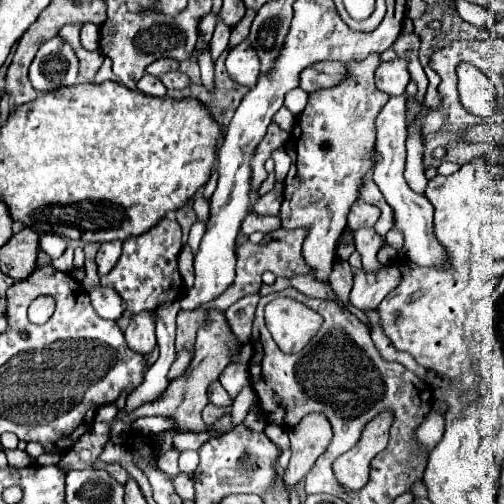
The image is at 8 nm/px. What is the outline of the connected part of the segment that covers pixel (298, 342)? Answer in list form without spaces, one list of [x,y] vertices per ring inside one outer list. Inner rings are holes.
[[[276,298],[266,306],[266,326],[282,352],[300,352],[322,326],[322,316],[292,298]]]

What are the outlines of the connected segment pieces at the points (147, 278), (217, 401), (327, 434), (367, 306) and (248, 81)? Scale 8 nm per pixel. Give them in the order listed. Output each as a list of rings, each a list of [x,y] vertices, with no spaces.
[[[162,218],[156,226],[152,226],[142,236],[130,238],[124,242],[122,256],[114,270],[100,278],[102,286],[114,288],[124,300],[130,314],[138,314],[142,310],[156,310],[164,302],[180,300],[186,286],[178,272],[178,254],[182,250],[182,230],[176,220]]]
[[[218,380],[208,388],[208,400],[210,400],[214,406],[220,406],[220,408],[232,406],[232,398],[228,396],[228,392],[222,388],[222,384],[220,384]]]
[[[310,414],[302,420],[302,424],[298,424],[298,428],[290,428],[288,436],[292,442],[292,456],[282,478],[286,490],[296,486],[306,472],[310,472],[318,456],[328,448],[332,440],[332,428],[326,424],[324,416]]]
[[[386,266],[380,272],[364,272],[358,270],[354,274],[354,286],[350,292],[350,304],[358,310],[376,310],[384,296],[394,290],[398,284],[400,270],[394,266]]]
[[[246,40],[234,46],[226,58],[226,70],[234,82],[242,86],[254,86],[260,74],[260,60],[256,50]]]

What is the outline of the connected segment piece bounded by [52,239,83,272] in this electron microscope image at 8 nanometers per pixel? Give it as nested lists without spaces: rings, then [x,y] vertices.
[[[67,239],[67,244],[64,256],[60,256],[60,258],[56,258],[56,260],[52,262],[52,266],[54,266],[56,270],[62,270],[62,272],[70,272],[70,270],[73,270],[74,250],[79,245],[83,245],[81,240],[70,239]]]

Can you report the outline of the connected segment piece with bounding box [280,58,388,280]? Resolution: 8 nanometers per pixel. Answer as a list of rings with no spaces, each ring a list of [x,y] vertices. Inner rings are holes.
[[[372,58],[362,60],[362,64],[348,64],[350,76],[338,88],[328,88],[322,92],[314,92],[308,98],[308,106],[300,114],[300,120],[294,124],[290,132],[290,140],[286,144],[286,152],[291,158],[291,165],[284,180],[284,202],[280,210],[282,228],[306,228],[308,236],[302,245],[302,256],[306,264],[314,270],[314,276],[320,280],[328,280],[332,272],[332,264],[336,258],[336,244],[340,234],[346,228],[346,212],[358,200],[360,186],[364,176],[372,170],[372,148],[374,148],[374,116],[382,110],[388,96],[382,96],[378,88],[374,88],[372,80]]]

